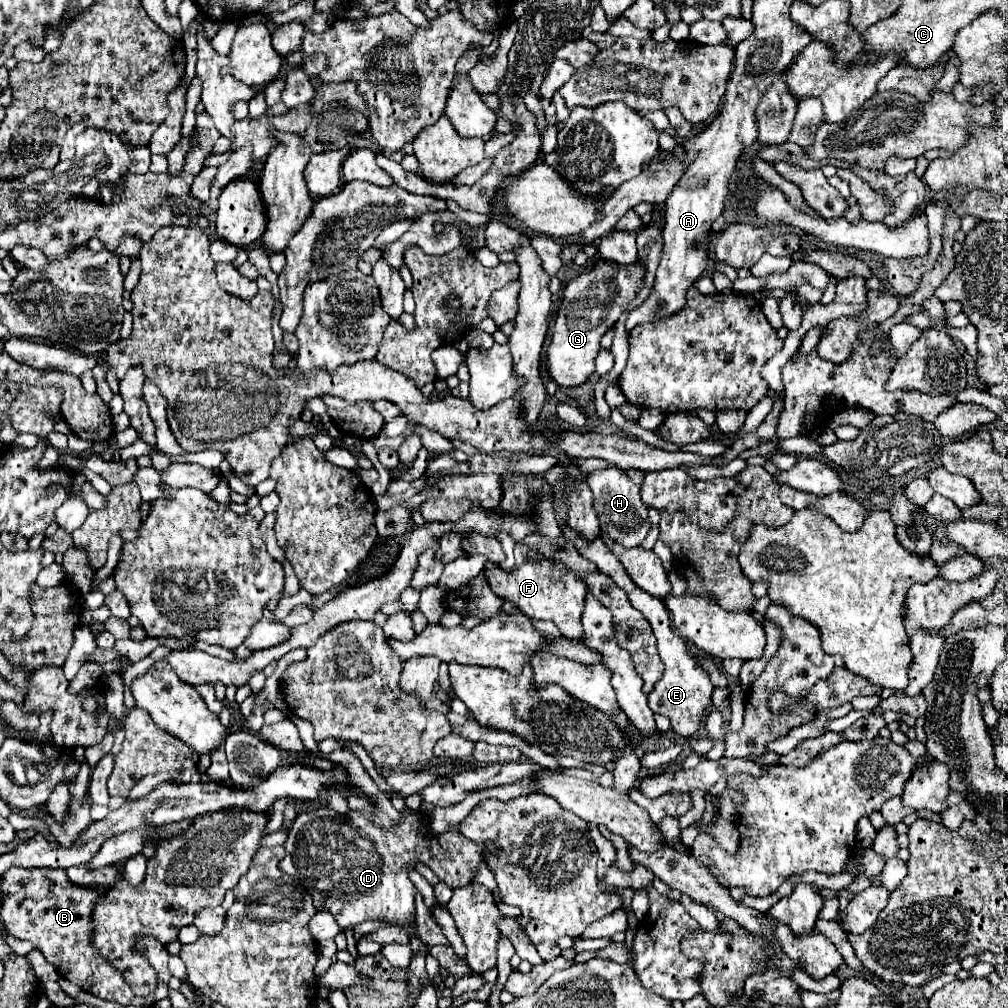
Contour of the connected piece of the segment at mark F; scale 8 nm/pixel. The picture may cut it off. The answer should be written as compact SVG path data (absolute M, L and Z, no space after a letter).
M488 562L486 564L486 580L494 594L502 600L510 600L522 614L534 618L534 620L550 620L558 626L562 636L570 638L582 638L582 612L586 604L586 584L580 580L574 580L574 576L564 576L560 584L550 582L550 568L546 564L522 564L512 570L502 570L498 564Z

